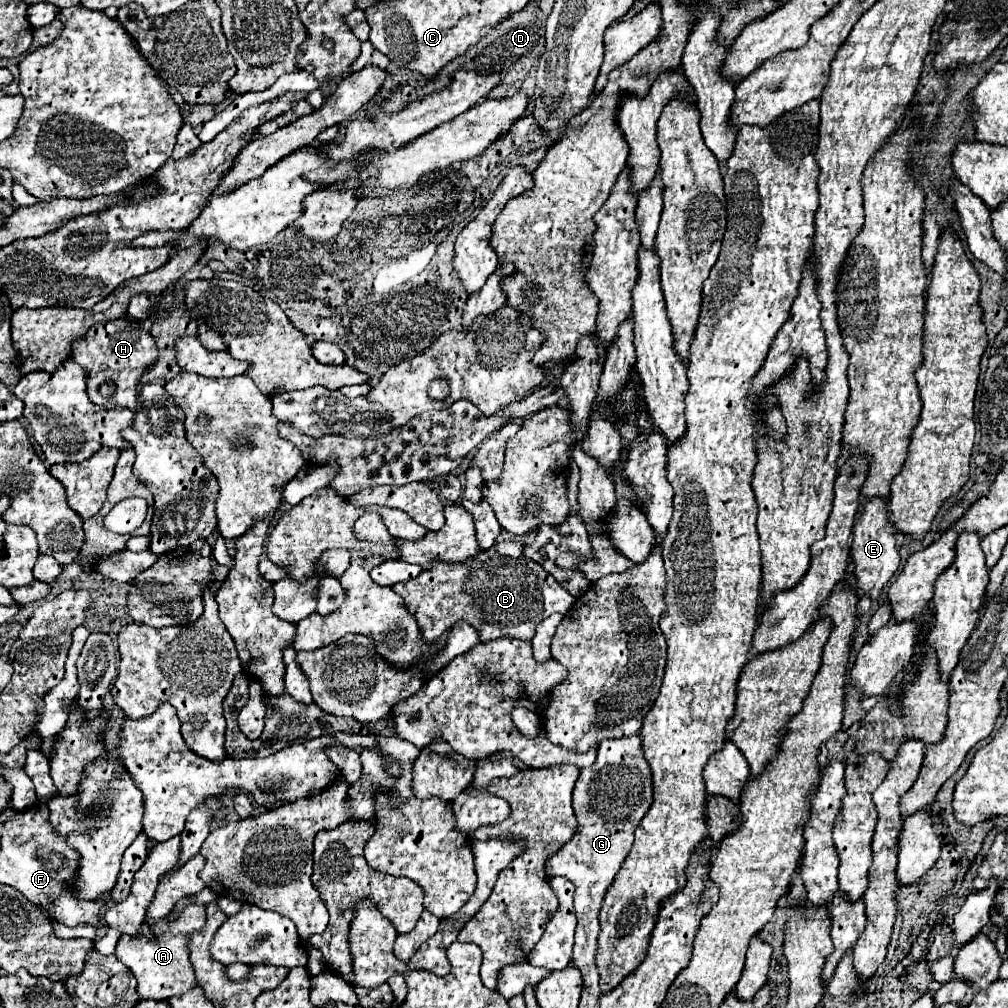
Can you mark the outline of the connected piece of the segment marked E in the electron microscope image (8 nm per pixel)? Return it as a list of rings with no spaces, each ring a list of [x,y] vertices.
[[[871,500],[865,504],[865,508],[861,510],[855,528],[853,528],[853,562],[855,562],[855,576],[859,582],[859,588],[871,596],[873,600],[877,600],[883,592],[883,588],[889,584],[889,580],[895,576],[897,568],[899,568],[899,552],[895,546],[895,538],[893,538],[893,526],[887,518],[887,506],[883,500]]]

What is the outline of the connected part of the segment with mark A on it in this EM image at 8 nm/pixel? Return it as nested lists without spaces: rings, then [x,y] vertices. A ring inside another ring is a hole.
[[[187,906],[187,910],[183,910],[183,914],[175,918],[175,922],[167,922],[165,918],[155,924],[145,922],[141,928],[141,938],[121,934],[115,946],[115,956],[119,958],[119,962],[129,966],[129,970],[137,978],[137,994],[141,1000],[145,998],[167,1000],[197,986],[193,964],[189,960],[189,940],[191,934],[201,930],[203,924],[205,924],[205,906]]]

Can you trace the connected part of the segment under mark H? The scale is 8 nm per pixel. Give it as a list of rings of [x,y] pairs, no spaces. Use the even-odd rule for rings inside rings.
[[[129,316],[91,326],[83,342],[75,342],[75,350],[73,350],[73,360],[87,372],[87,388],[89,388],[91,402],[105,408],[123,406],[123,408],[129,408],[131,412],[137,412],[137,404],[139,404],[137,398],[139,398],[139,386],[141,386],[139,380],[157,362],[157,356],[159,356],[159,350],[151,332],[145,330],[141,322],[135,322]],[[105,380],[113,380],[119,386],[115,398],[105,400],[97,392],[99,384]]]

